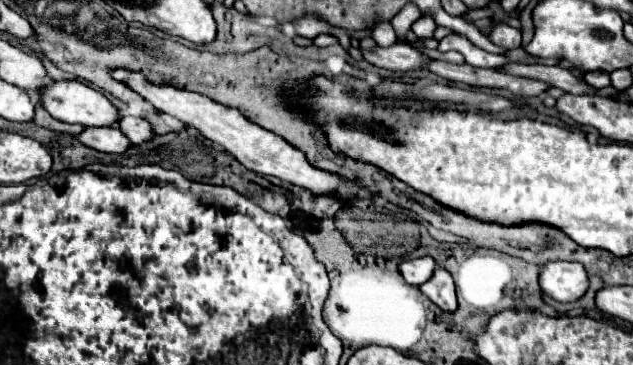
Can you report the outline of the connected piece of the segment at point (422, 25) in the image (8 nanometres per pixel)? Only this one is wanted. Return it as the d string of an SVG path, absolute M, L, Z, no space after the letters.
M429 16L419 18L419 20L411 26L411 30L417 34L417 38L433 38L435 28L437 28L437 24L435 24L435 20L429 18Z

